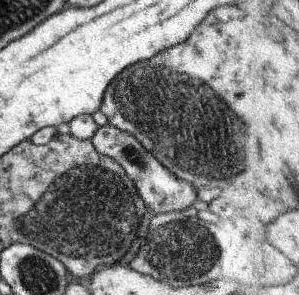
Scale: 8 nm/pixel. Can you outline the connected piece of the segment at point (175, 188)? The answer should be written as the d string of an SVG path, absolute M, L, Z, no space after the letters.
M110 124L96 128L91 137L91 144L100 155L113 159L124 170L124 173L134 184L138 195L142 198L144 205L154 211L155 214L168 212L182 212L196 201L196 188L187 181L174 177L156 158L148 153L147 149L139 144L134 136L125 131L116 129Z

